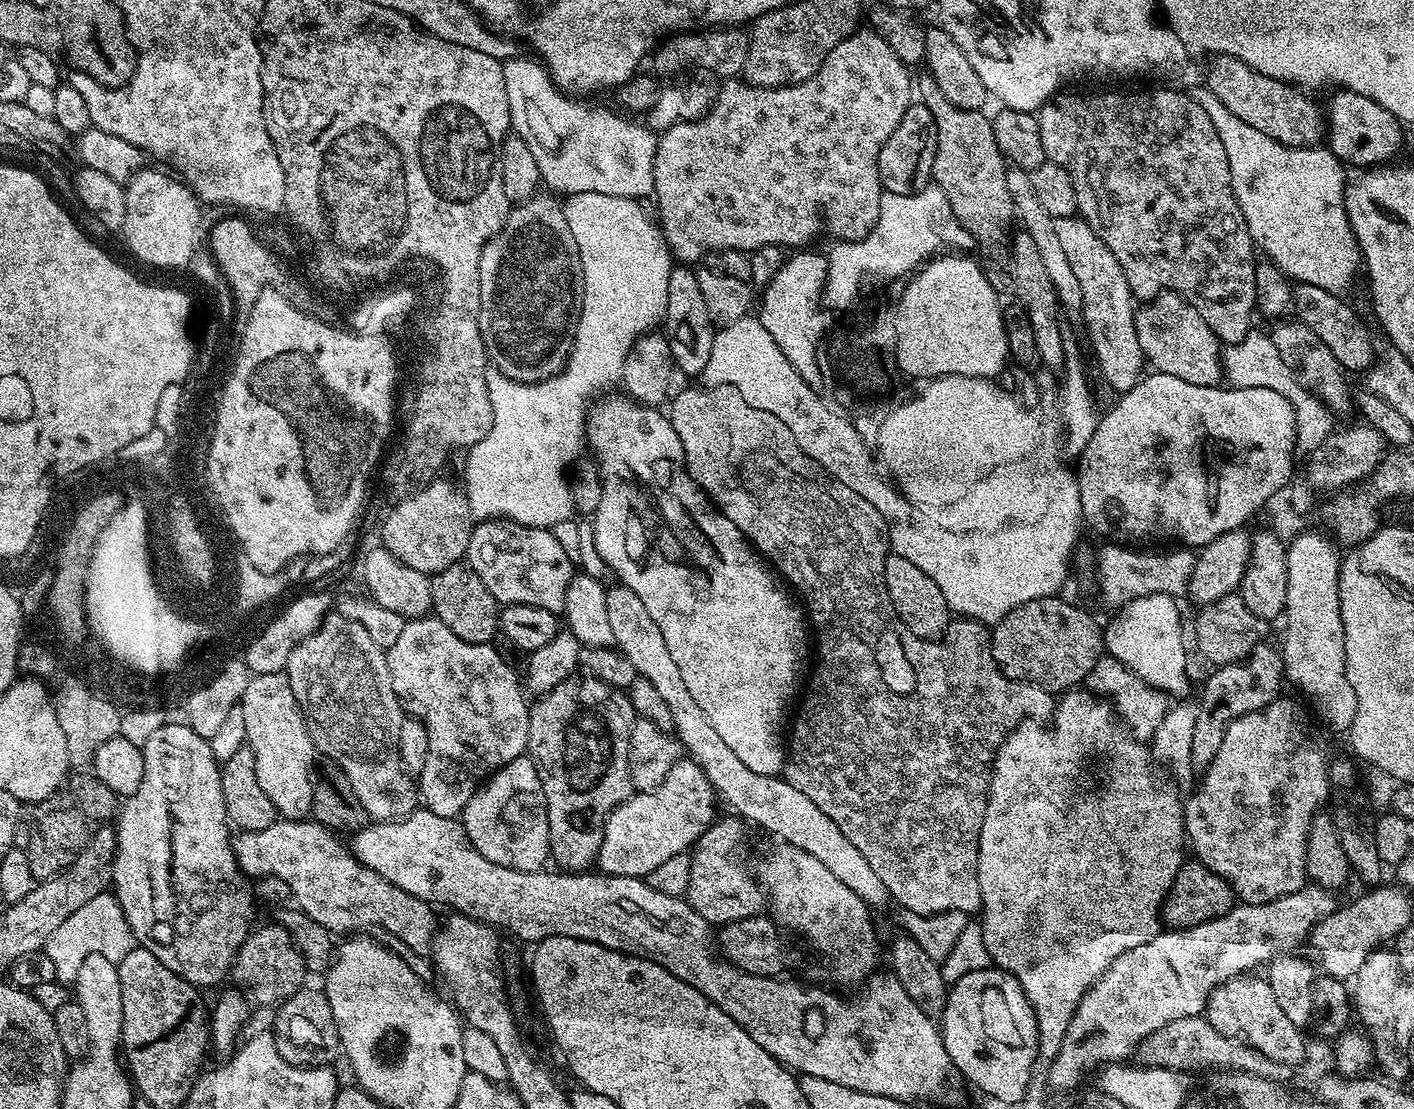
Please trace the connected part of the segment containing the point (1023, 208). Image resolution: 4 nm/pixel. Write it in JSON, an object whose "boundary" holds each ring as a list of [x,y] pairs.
{"boundary":[[[1015,166],[1009,167],[1006,174],[1006,190],[1010,190],[1012,201],[1016,207],[1015,219],[1020,224],[1019,227],[1022,231],[1030,234],[1030,239],[1034,241],[1036,249],[1042,253],[1043,266],[1050,282],[1054,282],[1056,301],[1060,303],[1060,311],[1066,317],[1067,323],[1079,325],[1084,319],[1082,286],[1078,286],[1078,278],[1074,275],[1074,269],[1070,267],[1069,260],[1066,259],[1066,253],[1058,239],[1058,234],[1054,231],[1054,219],[1036,199],[1028,175],[1029,173],[1023,172],[1021,168]]]}

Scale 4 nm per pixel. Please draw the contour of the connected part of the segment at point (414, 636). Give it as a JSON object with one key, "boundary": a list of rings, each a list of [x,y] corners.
{"boundary":[[[432,614],[404,623],[394,646],[386,653],[391,685],[401,708],[409,717],[420,720],[428,731],[429,750],[418,773],[419,799],[427,811],[442,818],[459,817],[466,802],[492,773],[527,753],[530,704],[524,701],[525,689],[496,646],[466,642]]]}

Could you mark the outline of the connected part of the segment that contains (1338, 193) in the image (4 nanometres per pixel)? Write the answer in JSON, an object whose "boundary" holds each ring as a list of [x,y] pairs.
{"boundary":[[[1207,87],[1191,89],[1190,95],[1194,102],[1198,102],[1198,106],[1202,106],[1202,110],[1206,110],[1206,114],[1210,114],[1210,122],[1214,122],[1218,138],[1222,138],[1222,146],[1226,146],[1232,189],[1238,206],[1242,206],[1253,244],[1263,255],[1265,252],[1268,255],[1265,257],[1277,264],[1293,281],[1344,294],[1356,276],[1356,268],[1358,272],[1362,264],[1344,205],[1345,165],[1327,147],[1294,149],[1254,130],[1232,114]]]}

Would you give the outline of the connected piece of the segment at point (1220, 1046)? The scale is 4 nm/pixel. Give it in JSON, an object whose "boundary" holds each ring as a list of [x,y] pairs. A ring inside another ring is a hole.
{"boundary":[[[1203,1015],[1190,1018],[1178,1018],[1178,1022],[1170,1022],[1162,1026],[1162,1030],[1154,1030],[1140,1044],[1134,1053],[1135,1059],[1146,1068],[1168,1068],[1172,1072],[1187,1074],[1195,1068],[1207,1070],[1223,1070],[1225,1072],[1249,1072],[1255,1076],[1275,1077],[1278,1066],[1268,1060],[1258,1050],[1249,1048],[1246,1044],[1237,1044],[1236,1041],[1218,1034],[1214,1026]]]}

